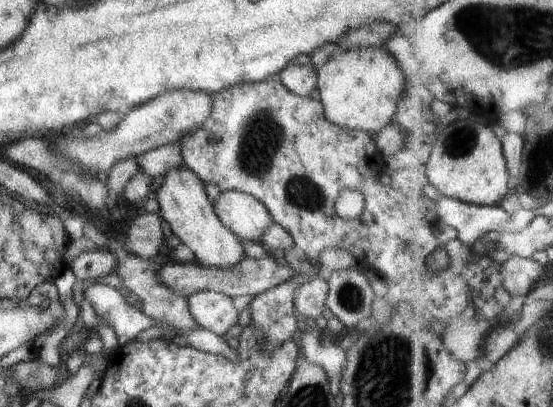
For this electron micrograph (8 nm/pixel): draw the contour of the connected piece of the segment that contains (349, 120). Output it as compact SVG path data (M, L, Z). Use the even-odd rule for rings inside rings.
M386 48L340 50L317 71L317 89L324 116L334 126L367 132L372 136L395 123L398 100L407 92L402 70Z

